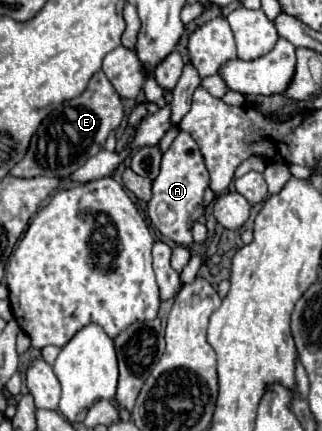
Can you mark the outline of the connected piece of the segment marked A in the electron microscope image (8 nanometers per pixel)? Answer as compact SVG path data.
M180 132L172 146L162 156L162 170L160 176L152 184L152 198L148 202L148 218L150 222L166 234L170 240L182 246L190 246L192 238L192 224L204 214L202 196L208 186L208 172L198 150L198 144L192 140L190 134Z

